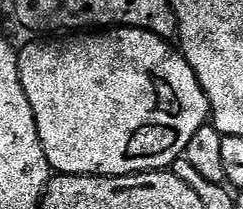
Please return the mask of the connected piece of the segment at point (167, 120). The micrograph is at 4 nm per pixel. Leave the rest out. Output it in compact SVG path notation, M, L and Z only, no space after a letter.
M110 27L97 29L92 33L73 33L65 37L69 39L57 38L61 37L50 38L53 39L50 43L29 43L25 48L20 48L17 56L21 84L27 93L27 101L31 101L39 141L43 145L43 153L50 168L58 175L134 175L144 171L172 168L173 162L184 156L187 145L191 145L191 137L195 137L195 133L199 133L199 129L206 126L211 115L205 90L199 85L191 65L180 50L172 42L150 31L144 31L142 27Z

